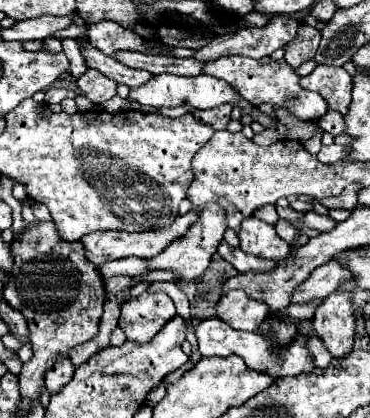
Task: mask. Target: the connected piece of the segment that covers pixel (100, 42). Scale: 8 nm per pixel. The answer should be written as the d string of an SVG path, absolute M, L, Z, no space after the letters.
M101 20L87 26L87 36L91 46L101 50L107 56L113 56L117 50L137 50L143 52L143 38L135 32L121 28L117 22Z

